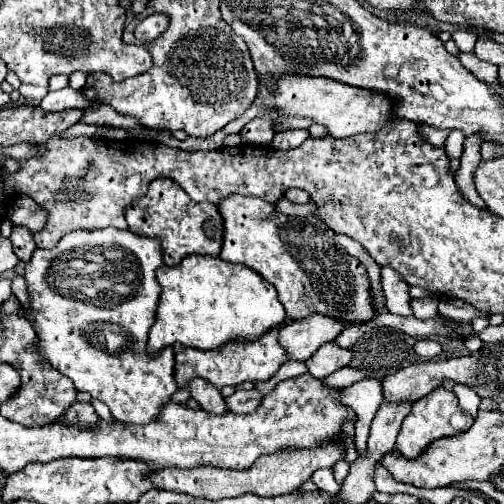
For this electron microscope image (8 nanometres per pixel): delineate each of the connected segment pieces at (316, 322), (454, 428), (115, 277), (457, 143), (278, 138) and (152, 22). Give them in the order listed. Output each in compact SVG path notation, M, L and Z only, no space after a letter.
M312 314L310 318L294 320L280 330L280 344L286 346L286 352L292 360L310 358L322 344L334 342L348 322L340 318L330 318L324 314Z
M436 388L428 396L414 402L412 412L402 422L402 428L400 428L400 434L398 434L398 440L396 440L396 450L404 458L414 460L438 438L448 438L448 436L456 436L460 432L466 432L472 426L472 422L474 422L474 418L458 406L458 400L452 392L448 392L444 388Z
M102 228L102 230L76 230L74 234L66 234L66 238L62 238L52 250L36 250L32 260L26 264L26 282L28 282L28 290L30 290L30 314L36 320L36 334L38 334L38 346L40 346L40 356L42 360L50 362L58 372L62 372L64 376L68 376L76 390L84 390L88 392L92 398L98 398L100 402L104 402L112 416L124 424L146 424L152 422L154 418L158 418L160 410L170 402L170 396L178 390L174 386L174 348L164 348L156 358L146 354L146 342L148 342L148 330L154 324L154 314L156 314L156 304L158 304L158 296L160 296L160 286L156 282L154 270L162 266L162 248L158 238L146 238L146 236L138 236L130 230L116 230L116 228Z
M452 130L448 140L446 140L446 146L444 146L446 154L450 160L460 160L462 158L462 152L464 152L464 134L458 132L458 130Z
M286 130L286 132L280 132L280 134L274 134L274 142L272 146L274 148L280 148L280 150L290 150L290 148L298 148L308 136L308 130Z
M164 14L150 15L142 20L136 27L136 38L150 44L154 42L160 34L164 34L169 26L169 18Z

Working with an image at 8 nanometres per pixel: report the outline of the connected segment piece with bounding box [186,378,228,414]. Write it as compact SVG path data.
M194 378L194 382L190 382L190 386L186 386L186 388L192 394L192 398L200 404L202 410L208 410L214 414L222 414L228 410L220 390L210 386L210 382L202 382L202 378Z

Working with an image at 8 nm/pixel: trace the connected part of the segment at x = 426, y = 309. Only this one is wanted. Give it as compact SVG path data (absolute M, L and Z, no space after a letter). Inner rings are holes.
M432 296L432 298L412 298L410 300L410 308L414 310L416 318L432 318L434 314L438 314L438 298Z

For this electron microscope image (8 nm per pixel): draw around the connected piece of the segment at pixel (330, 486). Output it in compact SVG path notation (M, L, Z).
M330 468L328 470L316 470L310 480L318 486L318 490L324 490L328 494L334 494L340 490L340 484L334 480L334 474Z

